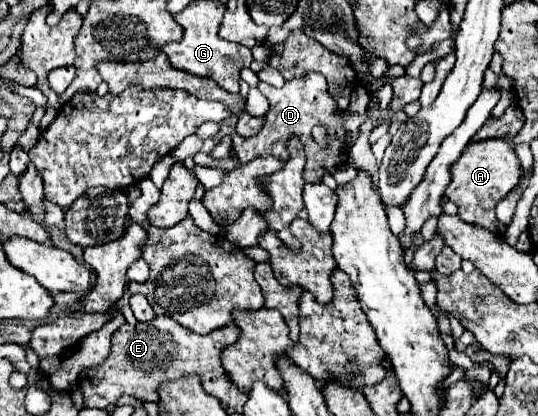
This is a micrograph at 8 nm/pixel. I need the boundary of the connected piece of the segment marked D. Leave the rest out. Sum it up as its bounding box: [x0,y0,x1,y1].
[172,74,372,182]

